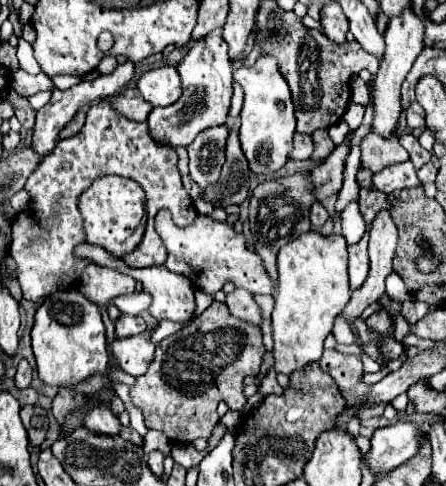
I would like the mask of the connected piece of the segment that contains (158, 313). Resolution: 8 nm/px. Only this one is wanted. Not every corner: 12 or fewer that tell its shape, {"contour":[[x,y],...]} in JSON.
{"contour":[[164,265],[126,269],[158,321],[188,321],[194,285]]}

